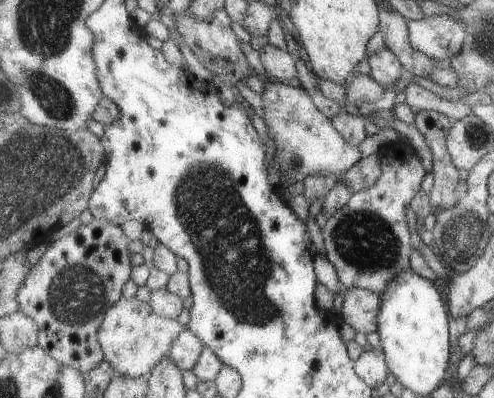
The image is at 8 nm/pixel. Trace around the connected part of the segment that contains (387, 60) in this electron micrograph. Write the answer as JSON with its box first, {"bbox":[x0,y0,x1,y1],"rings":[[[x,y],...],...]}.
{"bbox":[369,45,406,89],"rings":[[[385,45],[380,51],[373,53],[369,59],[371,74],[382,83],[386,89],[396,87],[406,73],[406,67],[395,51]]]}

